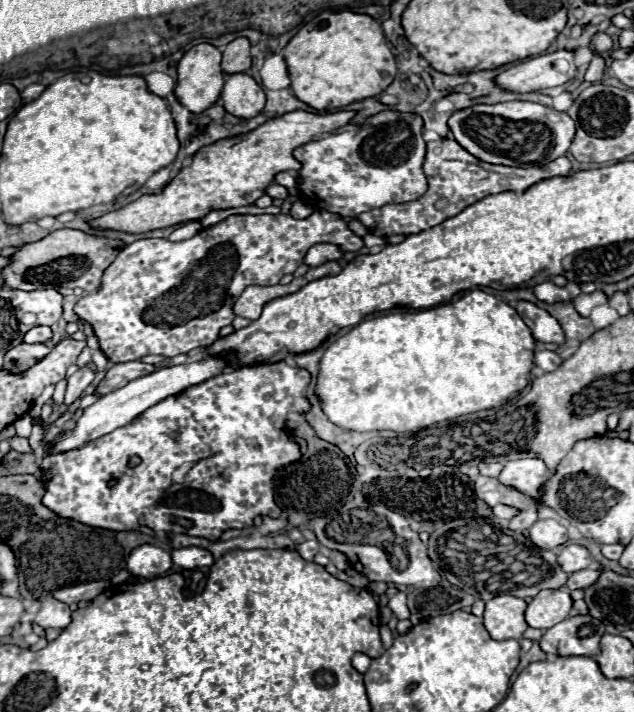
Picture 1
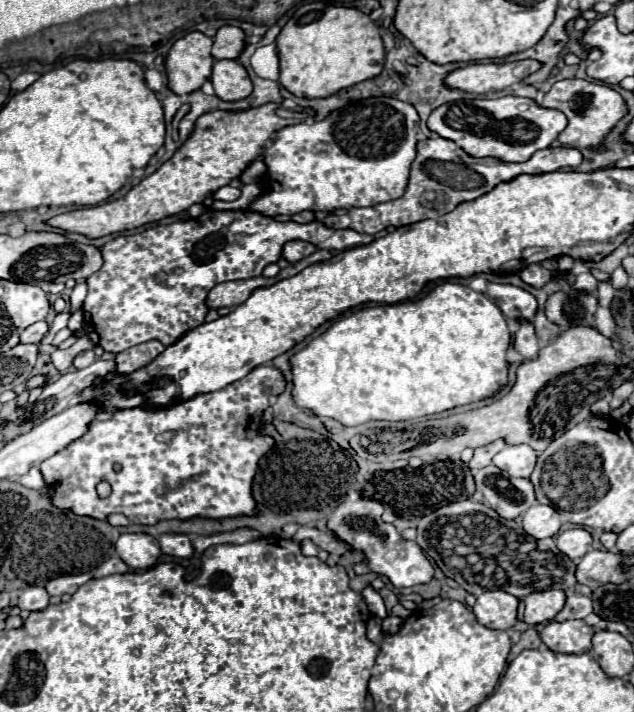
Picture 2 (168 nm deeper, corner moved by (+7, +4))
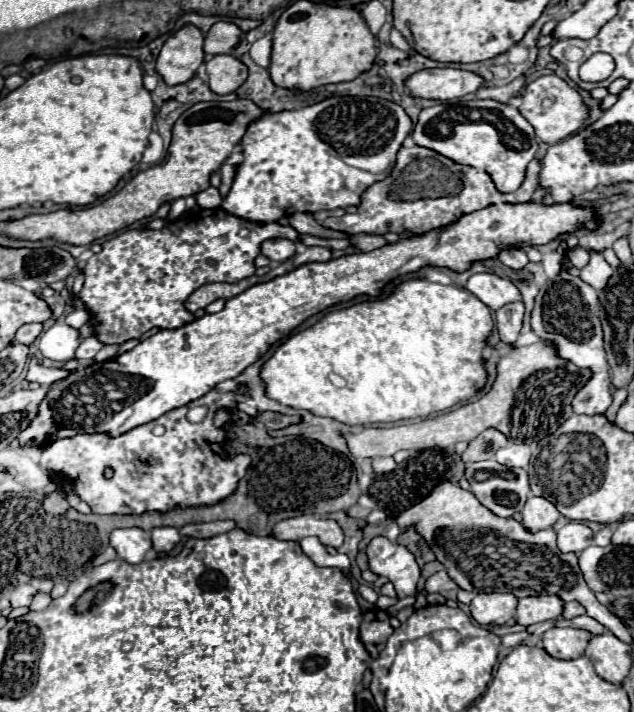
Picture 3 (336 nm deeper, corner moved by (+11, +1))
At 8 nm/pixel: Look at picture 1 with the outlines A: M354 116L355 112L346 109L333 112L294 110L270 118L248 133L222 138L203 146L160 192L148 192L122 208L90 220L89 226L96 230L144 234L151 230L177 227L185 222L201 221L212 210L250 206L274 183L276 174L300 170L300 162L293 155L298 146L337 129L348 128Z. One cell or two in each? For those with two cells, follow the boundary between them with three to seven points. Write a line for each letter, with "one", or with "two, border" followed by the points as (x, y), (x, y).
A: one

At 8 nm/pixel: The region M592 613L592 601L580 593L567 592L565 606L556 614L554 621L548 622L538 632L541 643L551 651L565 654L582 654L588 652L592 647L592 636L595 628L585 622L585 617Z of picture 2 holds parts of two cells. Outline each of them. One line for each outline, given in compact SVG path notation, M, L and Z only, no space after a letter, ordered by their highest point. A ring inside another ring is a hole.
M567 592L565 606L556 614L554 621L585 619L592 613L592 601L580 593Z
M571 619L548 622L538 634L542 645L553 652L582 654L591 650L594 631L584 619Z

